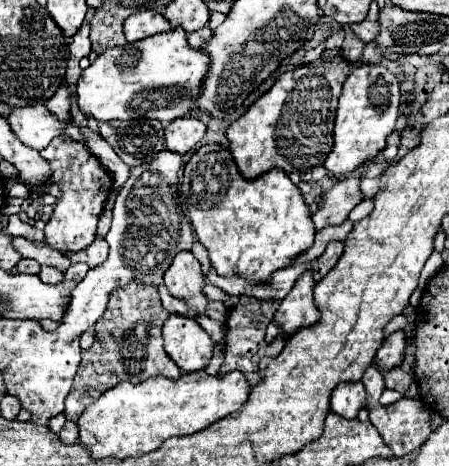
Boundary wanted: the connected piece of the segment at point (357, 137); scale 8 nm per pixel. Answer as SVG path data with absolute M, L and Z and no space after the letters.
M353 64L337 104L333 148L323 162L323 168L331 178L351 174L387 146L387 136L393 134L395 120L399 116L399 96L399 80L387 68L373 64Z

